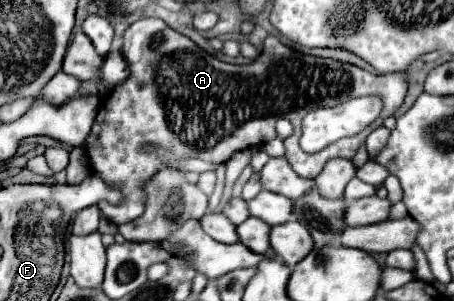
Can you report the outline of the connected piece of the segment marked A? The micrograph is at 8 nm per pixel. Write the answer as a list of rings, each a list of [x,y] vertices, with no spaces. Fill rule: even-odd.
[[[158,18],[134,22],[124,32],[122,54],[128,62],[130,76],[104,98],[92,132],[84,142],[92,172],[106,184],[118,186],[126,196],[122,206],[112,206],[108,202],[98,204],[100,212],[114,224],[132,222],[142,216],[146,206],[144,184],[158,170],[174,168],[172,162],[180,158],[228,162],[234,152],[262,146],[276,138],[278,118],[288,118],[294,126],[292,136],[284,140],[286,158],[292,170],[302,178],[316,178],[330,158],[352,160],[368,134],[380,128],[388,116],[394,116],[408,92],[408,76],[404,72],[374,76],[352,64],[304,56],[280,44],[276,36],[264,40],[264,50],[252,64],[224,64]],[[370,94],[382,96],[384,102],[384,110],[372,128],[334,142],[316,154],[300,150],[300,122],[310,110],[336,106],[344,100]],[[144,146],[154,146],[166,154],[146,152]]]

